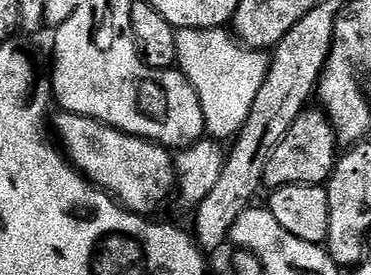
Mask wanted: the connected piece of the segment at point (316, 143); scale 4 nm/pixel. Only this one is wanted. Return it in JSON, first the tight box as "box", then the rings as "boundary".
{"box":[263,109,338,190],"boundary":[[[307,109],[292,124],[282,141],[275,146],[265,168],[263,185],[270,190],[294,183],[325,185],[332,176],[338,157],[335,130],[321,109]]]}

